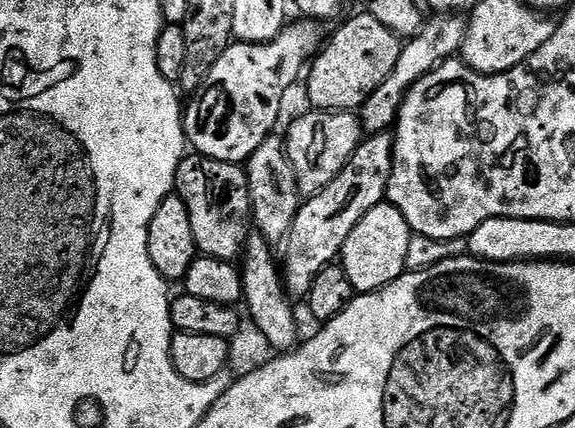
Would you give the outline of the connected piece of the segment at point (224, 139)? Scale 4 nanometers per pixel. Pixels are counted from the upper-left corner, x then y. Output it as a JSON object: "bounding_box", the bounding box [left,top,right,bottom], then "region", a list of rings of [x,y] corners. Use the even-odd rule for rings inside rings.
{"bounding_box":[182,17,324,165],"region":[[[302,17],[297,20],[299,23],[291,22],[289,25],[283,27],[280,34],[272,41],[267,43],[239,43],[237,41],[231,42],[228,49],[224,49],[224,53],[220,53],[220,61],[216,61],[216,65],[212,65],[212,69],[208,73],[208,77],[203,81],[200,90],[197,93],[189,96],[188,102],[184,107],[184,114],[182,116],[182,128],[186,131],[186,142],[197,154],[215,159],[216,161],[224,161],[225,163],[236,163],[239,165],[245,164],[252,157],[252,153],[256,153],[256,149],[260,149],[260,145],[264,145],[264,141],[271,138],[274,126],[278,123],[278,118],[282,115],[282,98],[290,91],[290,86],[294,82],[303,78],[304,72],[307,70],[308,64],[313,60],[314,56],[318,54],[320,48],[324,43],[324,34],[322,35],[323,24],[321,22]]]}

